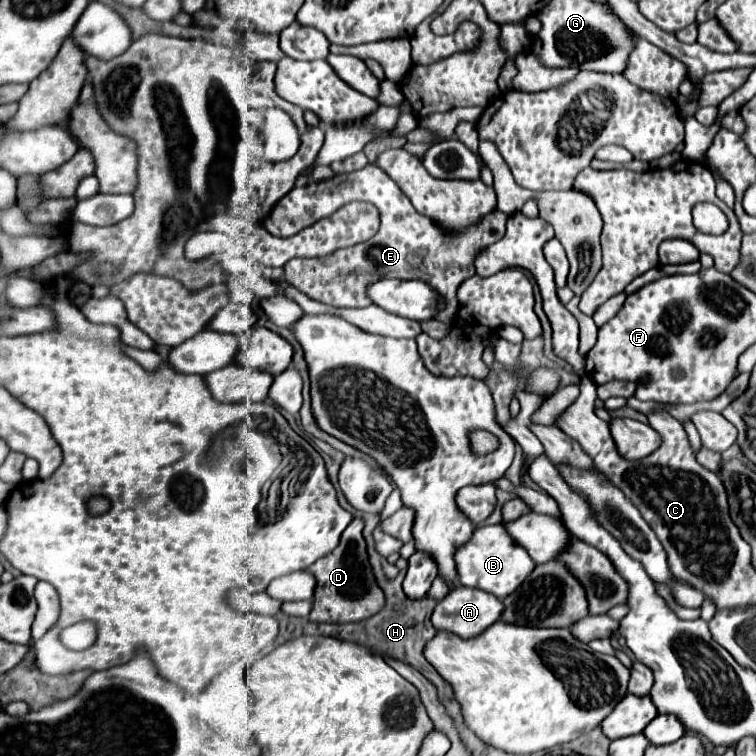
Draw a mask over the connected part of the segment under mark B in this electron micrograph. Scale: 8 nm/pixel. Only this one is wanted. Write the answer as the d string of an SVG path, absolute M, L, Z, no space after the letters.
M501 524L499 526L477 526L477 530L473 532L473 538L457 550L455 562L457 562L457 576L463 586L487 590L495 594L499 600L515 592L535 568L535 562L531 560L527 550L515 544L515 540L505 532Z

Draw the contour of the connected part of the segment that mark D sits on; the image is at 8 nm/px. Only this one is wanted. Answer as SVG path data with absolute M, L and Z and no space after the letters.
M353 518L353 522L343 532L339 546L329 556L317 560L313 568L307 568L317 578L313 610L309 614L311 622L359 622L371 618L385 606L385 594L377 586L373 568L369 564L363 526L365 524L361 518Z

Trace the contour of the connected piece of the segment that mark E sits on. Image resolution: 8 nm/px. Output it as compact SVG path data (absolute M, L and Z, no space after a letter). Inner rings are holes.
M367 164L365 168L349 174L337 174L323 182L311 182L307 186L293 188L275 204L275 208L271 208L263 226L274 236L289 237L316 221L329 217L339 210L339 206L349 204L351 200L365 200L377 206L381 214L379 232L373 238L369 238L367 244L355 244L353 248L335 250L333 254L327 254L323 258L289 260L289 264L283 268L287 270L287 282L303 294L307 294L309 298L319 300L323 304L337 308L361 308L371 304L367 288L381 278L425 280L427 284L433 284L437 292L445 292L445 296L449 296L449 308L445 308L445 312L441 312L437 320L453 324L459 308L455 292L461 280L475 274L473 260L477 256L477 250L501 240L501 236L505 234L507 216L499 210L493 210L473 228L449 234L441 226L437 226L429 216L419 214L413 208L411 200L401 192L401 188L397 188L397 184L377 164ZM301 268L303 272L309 272L311 278L301 278ZM341 274L345 274L345 278L339 278Z

